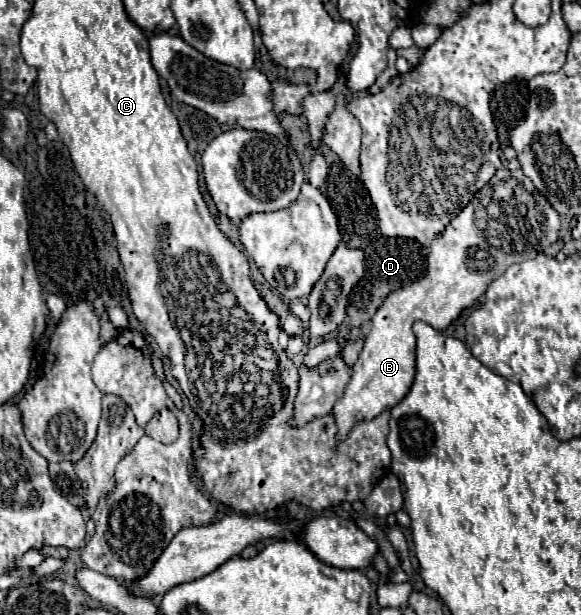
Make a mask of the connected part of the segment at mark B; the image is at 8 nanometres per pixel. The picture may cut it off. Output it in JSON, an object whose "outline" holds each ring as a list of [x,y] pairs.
{"outline":[[[496,171],[432,243],[428,273],[410,287],[388,295],[384,305],[372,317],[372,327],[366,335],[364,349],[354,363],[352,379],[332,411],[338,425],[336,439],[346,439],[356,423],[378,417],[384,409],[394,407],[406,397],[416,373],[414,321],[424,321],[434,329],[444,331],[466,307],[474,305],[486,293],[488,285],[512,263],[536,257],[558,241],[558,233],[558,211],[530,183],[530,179],[524,189],[510,171]]]}

